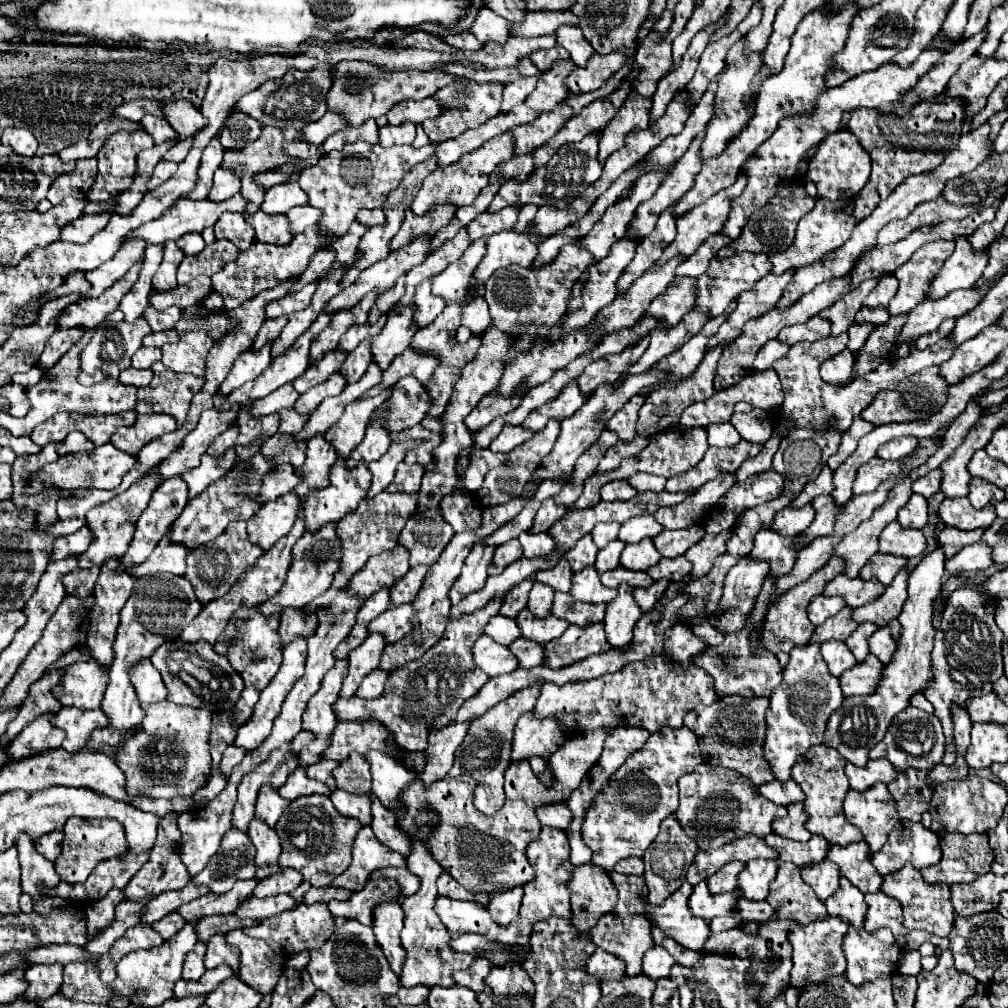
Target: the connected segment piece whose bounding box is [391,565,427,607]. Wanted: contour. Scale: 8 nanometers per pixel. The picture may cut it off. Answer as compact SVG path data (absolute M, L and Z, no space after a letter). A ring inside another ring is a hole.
M419 565L419 567L411 567L407 571L405 577L397 579L395 585L391 587L391 607L399 605L399 603L407 603L407 601L413 601L423 585L423 579L427 575L427 567Z

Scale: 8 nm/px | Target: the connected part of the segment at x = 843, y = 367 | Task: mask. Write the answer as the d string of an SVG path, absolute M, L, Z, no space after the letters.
M847 349L847 351L827 359L821 365L821 379L831 385L847 385L853 377L853 365L855 365L855 357Z

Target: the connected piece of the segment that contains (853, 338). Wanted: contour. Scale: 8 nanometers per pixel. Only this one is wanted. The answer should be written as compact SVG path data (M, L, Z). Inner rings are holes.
M863 323L863 325L851 325L849 327L849 349L853 351L853 353L857 353L863 345L865 345L865 341L867 341L867 337L873 333L877 329L877 325L873 325L873 323Z

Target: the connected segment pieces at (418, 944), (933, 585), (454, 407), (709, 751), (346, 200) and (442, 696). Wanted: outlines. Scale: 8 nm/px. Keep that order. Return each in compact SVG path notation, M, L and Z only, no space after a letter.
M413 839L413 849L409 853L409 871L413 871L421 879L421 887L415 895L403 899L403 909L405 909L405 927L401 931L401 943L407 953L407 959L403 963L401 971L401 985L403 987L415 987L419 983L433 987L433 985L445 985L451 987L453 979L451 973L457 969L467 969L469 963L473 961L473 955L459 955L457 951L451 951L449 947L449 931L439 923L433 905L437 899L437 879L443 873L439 863L427 855L427 849L419 839Z
M937 543L937 549L927 553L921 559L921 563L913 569L909 577L909 599L905 601L903 611L899 615L899 623L903 627L901 641L891 663L885 665L883 669L883 679L879 681L877 691L867 697L861 697L861 695L845 697L843 707L839 707L839 711L835 711L835 715L831 715L831 719L827 721L823 745L841 751L841 755L849 763L863 767L869 761L869 749L875 747L879 739L883 739L891 719L897 713L901 713L909 705L911 695L915 691L923 691L927 687L927 681L933 677L931 657L929 657L933 649L933 637L935 637L935 631L931 631L931 613L933 613L931 607L943 585L943 575L945 575L943 563L945 563L945 555L941 545Z
M489 327L483 333L483 345L479 347L475 359L471 363L467 363L467 367L463 367L463 375L461 375L459 383L455 385L455 395L451 395L451 403L447 405L445 415L443 415L445 435L443 435L441 445L433 450L433 469L431 471L427 469L423 475L423 483L419 489L419 511L425 511L427 507L437 507L445 495L451 495L459 489L461 483L459 483L459 475L457 475L457 457L461 451L469 449L473 443L473 437L471 437L469 429L465 427L465 417L473 411L473 407L479 403L479 399L483 395L497 389L497 385L503 377L503 371L505 371L505 357L511 351L511 347L513 347L511 335L497 331L495 327Z
M725 695L717 699L717 703L713 705L699 705L691 713L687 713L685 727L697 735L705 763L735 769L741 775L747 775L759 787L773 779L771 765L767 763L767 759L763 759L763 741L767 733L765 723L767 707L769 707L767 697L745 699L739 695Z
M349 143L341 151L325 153L317 165L307 167L299 177L301 189L309 195L309 205L323 209L323 217L319 221L321 233L339 237L347 227L355 221L359 209L375 209L383 207L387 195L401 183L401 177L409 173L417 163L435 155L437 145L429 143L425 147L413 145L393 145L389 149L371 143Z
M495 599L491 607L483 611L475 611L475 615L465 615L463 619L451 621L443 639L431 647L421 659L405 663L403 667L389 673L385 691L377 699L359 699L357 695L345 699L337 699L333 703L333 713L337 721L365 721L375 719L385 727L395 731L397 745L401 749L421 751L427 749L427 735L431 729L445 727L453 721L455 711L487 683L487 675L475 667L471 659L471 643L483 633L487 621L499 613L503 599Z

